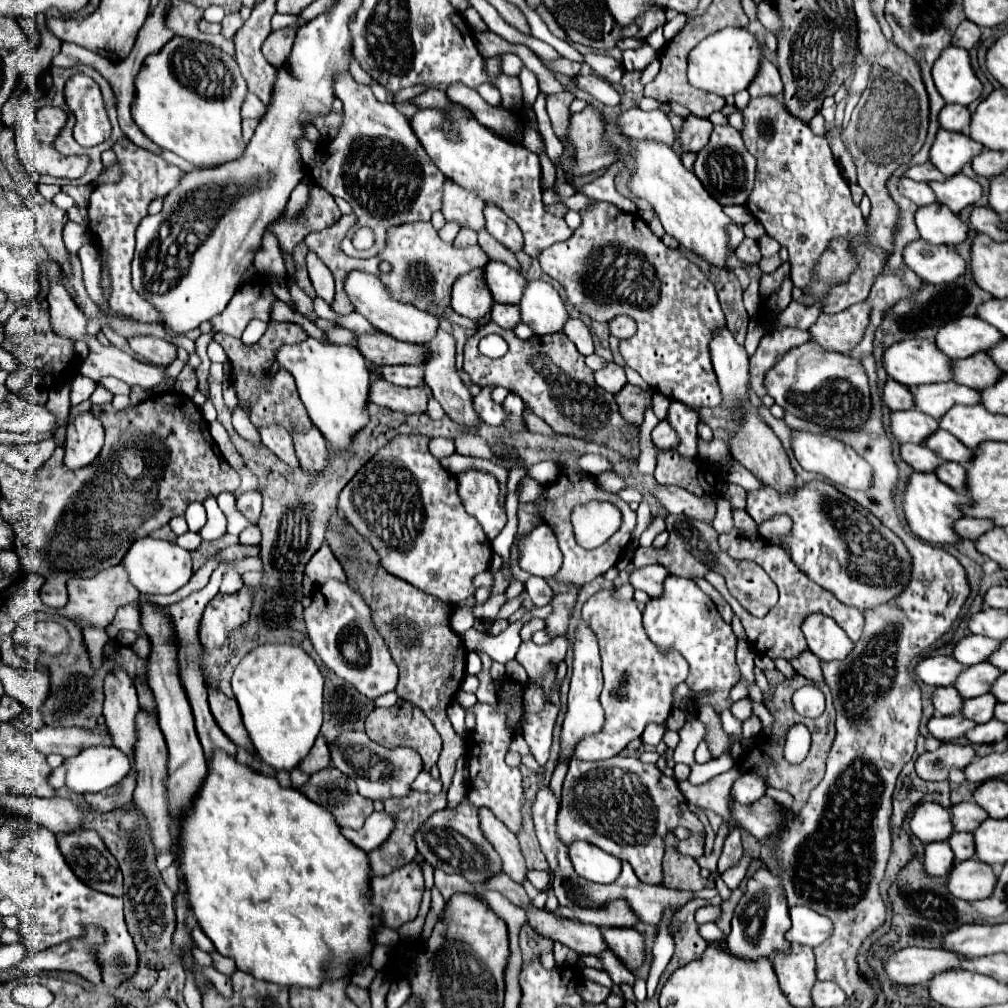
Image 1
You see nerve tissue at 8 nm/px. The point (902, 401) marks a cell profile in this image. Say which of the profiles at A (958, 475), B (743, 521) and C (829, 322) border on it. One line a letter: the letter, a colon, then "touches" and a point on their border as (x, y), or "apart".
A: apart
B: apart
C: apart

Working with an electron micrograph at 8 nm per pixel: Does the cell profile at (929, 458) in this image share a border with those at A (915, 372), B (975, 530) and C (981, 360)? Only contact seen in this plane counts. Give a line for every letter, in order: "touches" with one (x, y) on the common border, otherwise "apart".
A: apart
B: apart
C: apart

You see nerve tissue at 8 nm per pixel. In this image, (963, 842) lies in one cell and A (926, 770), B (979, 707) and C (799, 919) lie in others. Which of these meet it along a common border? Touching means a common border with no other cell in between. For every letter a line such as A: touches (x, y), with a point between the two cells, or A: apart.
A: apart
B: apart
C: apart

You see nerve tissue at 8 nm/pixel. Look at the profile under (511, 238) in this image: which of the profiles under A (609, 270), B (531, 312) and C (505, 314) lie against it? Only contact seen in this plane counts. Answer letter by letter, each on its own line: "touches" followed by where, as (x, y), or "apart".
A: apart
B: apart
C: apart

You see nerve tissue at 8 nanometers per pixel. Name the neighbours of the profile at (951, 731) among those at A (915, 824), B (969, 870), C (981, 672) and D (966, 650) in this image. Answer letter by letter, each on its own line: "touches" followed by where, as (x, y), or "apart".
A: apart
B: apart
C: apart
D: apart

